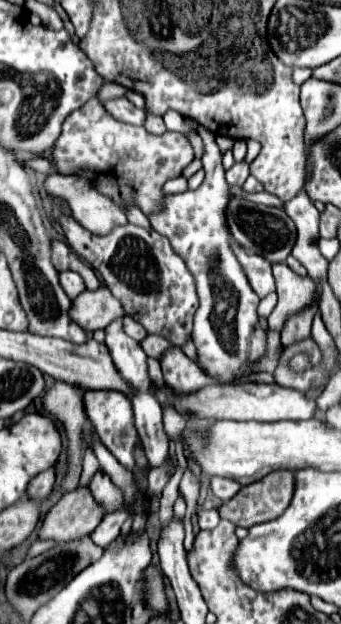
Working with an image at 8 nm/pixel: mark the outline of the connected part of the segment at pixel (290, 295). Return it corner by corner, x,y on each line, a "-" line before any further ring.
286,262
272,264
272,272
278,290
278,304
268,316
268,326
272,330
282,330
282,324
290,314
296,314
316,298
316,284
308,276
298,276

